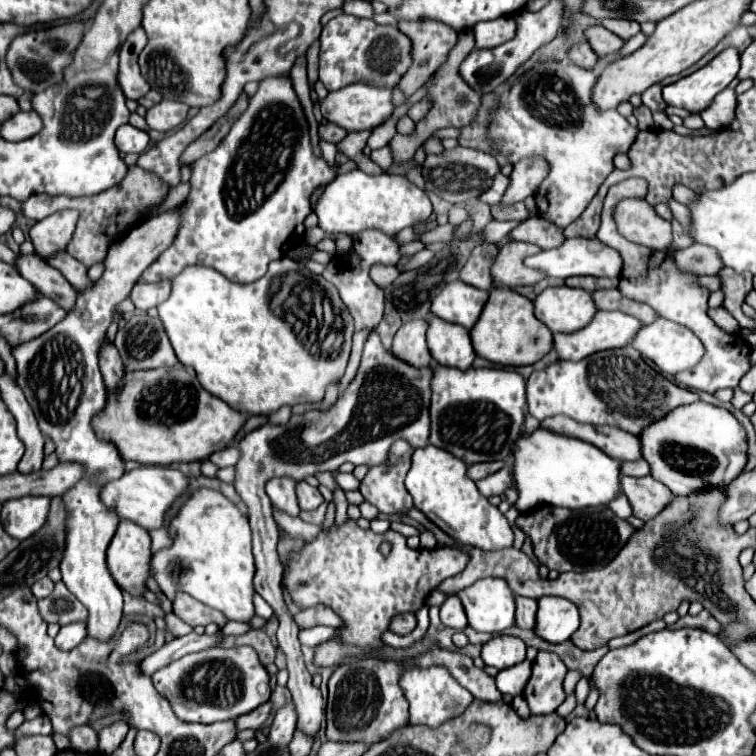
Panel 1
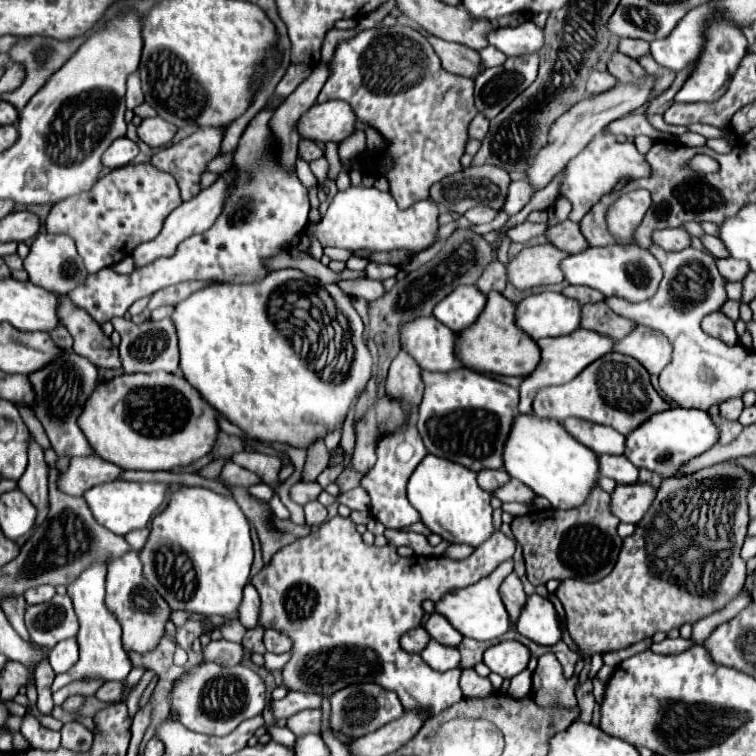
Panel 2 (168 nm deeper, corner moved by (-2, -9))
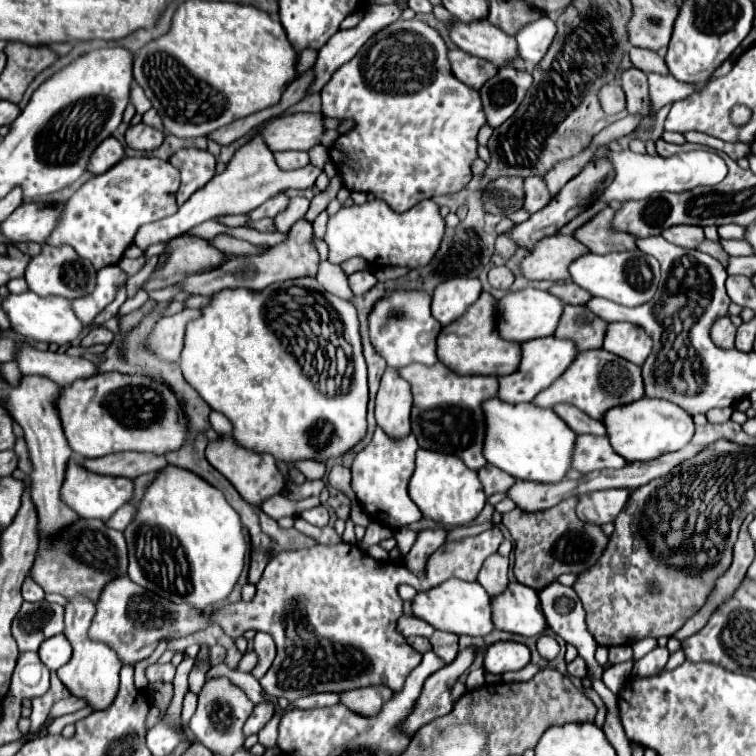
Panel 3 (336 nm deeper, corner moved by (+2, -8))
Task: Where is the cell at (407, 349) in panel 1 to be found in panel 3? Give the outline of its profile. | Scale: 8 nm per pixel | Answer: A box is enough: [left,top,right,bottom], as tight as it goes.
[376,367,412,437]

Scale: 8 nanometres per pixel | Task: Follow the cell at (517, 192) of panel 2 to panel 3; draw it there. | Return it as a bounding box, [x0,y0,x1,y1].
[524,177,550,213]

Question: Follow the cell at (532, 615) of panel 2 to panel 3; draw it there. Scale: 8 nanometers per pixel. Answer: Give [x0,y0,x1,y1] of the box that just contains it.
[492,581,548,637]

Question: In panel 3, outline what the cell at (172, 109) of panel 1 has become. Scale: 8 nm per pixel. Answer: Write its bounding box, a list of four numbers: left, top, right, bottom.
[126,123,164,151]

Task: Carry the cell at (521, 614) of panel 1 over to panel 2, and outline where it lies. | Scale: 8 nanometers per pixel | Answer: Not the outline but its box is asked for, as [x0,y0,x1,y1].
[500,572,526,624]

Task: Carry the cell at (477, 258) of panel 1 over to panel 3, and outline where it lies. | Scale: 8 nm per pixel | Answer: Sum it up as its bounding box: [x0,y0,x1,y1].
[488,267,514,291]

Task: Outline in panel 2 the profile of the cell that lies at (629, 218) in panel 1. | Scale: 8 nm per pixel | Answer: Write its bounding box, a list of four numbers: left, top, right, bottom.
[652,228,690,250]

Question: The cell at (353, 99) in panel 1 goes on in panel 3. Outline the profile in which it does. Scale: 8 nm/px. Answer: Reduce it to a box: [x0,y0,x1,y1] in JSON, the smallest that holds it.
[260,113,324,151]

